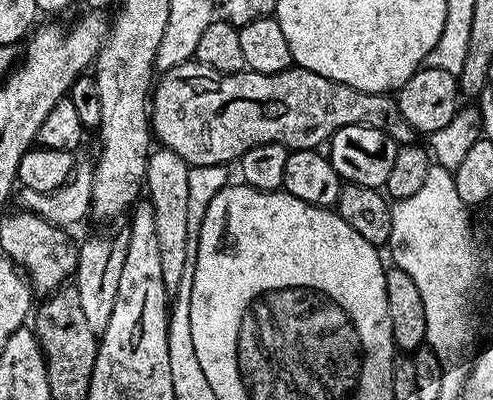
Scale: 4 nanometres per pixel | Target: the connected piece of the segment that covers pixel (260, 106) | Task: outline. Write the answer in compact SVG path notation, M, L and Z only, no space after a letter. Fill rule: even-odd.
M195 60L178 64L174 68L165 70L159 75L158 81L155 83L154 89L150 94L150 125L155 141L165 150L178 152L178 156L182 156L182 160L187 162L189 167L232 164L239 160L250 148L258 148L258 144L274 144L277 142L288 147L289 151L314 150L323 147L323 142L325 145L331 139L332 133L335 130L341 130L347 126L378 128L378 132L386 132L386 136L393 138L397 144L412 144L418 138L412 126L406 124L406 116L402 116L396 99L391 93L375 94L374 92L362 92L358 88L350 88L350 84L335 82L326 76L318 76L318 72L310 72L309 70L301 70L299 68L289 68L277 74L263 74L262 72L254 72L247 68L239 70L236 74L219 74L214 68L203 66L202 63Z

